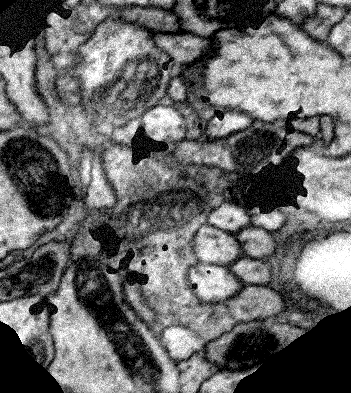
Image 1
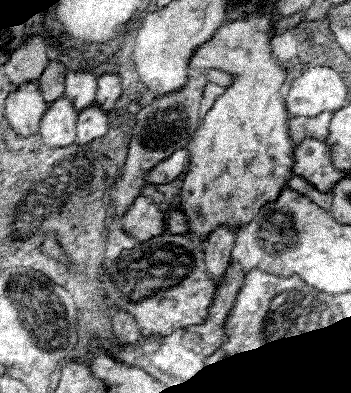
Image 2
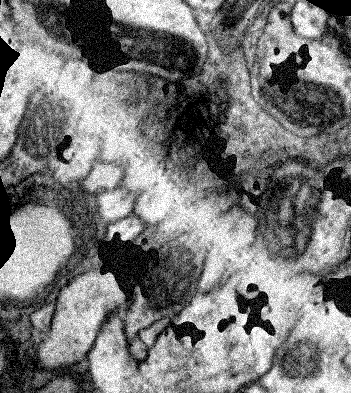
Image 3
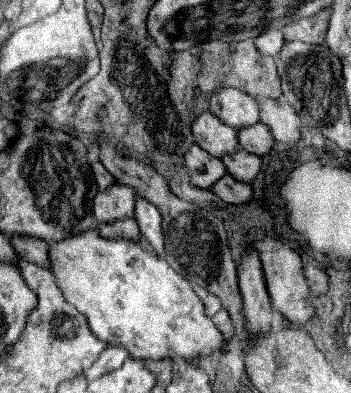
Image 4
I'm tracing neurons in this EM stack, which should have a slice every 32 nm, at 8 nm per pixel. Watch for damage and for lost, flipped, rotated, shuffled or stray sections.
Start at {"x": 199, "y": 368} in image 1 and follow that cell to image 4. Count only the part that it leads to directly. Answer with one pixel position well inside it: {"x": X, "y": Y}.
{"x": 311, "y": 30}

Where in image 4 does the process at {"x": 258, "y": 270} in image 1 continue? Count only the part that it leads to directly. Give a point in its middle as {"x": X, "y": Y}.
{"x": 257, "y": 140}

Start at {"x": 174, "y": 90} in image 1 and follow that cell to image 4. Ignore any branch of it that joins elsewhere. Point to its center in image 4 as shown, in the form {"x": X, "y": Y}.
{"x": 127, "y": 229}

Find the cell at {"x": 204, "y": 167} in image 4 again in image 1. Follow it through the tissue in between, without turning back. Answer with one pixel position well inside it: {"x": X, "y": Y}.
{"x": 229, "y": 216}

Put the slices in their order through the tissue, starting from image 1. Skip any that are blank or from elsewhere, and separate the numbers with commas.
1, 2, 3, 4

